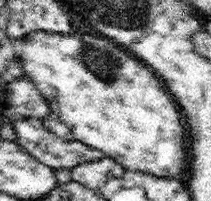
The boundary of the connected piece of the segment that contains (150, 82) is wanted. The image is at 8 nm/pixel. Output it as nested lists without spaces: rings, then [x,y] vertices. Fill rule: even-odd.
[[[37,28],[37,30],[33,30],[33,32],[23,34],[19,39],[21,40],[21,46],[23,47],[17,60],[19,60],[19,65],[21,65],[23,73],[25,73],[25,77],[35,84],[36,89],[43,95],[43,99],[45,99],[50,106],[50,110],[61,119],[61,122],[64,122],[71,129],[71,132],[75,135],[75,141],[97,148],[97,150],[103,150],[109,157],[111,157],[111,159],[114,159],[117,163],[123,164],[123,166],[127,166],[127,169],[129,170],[163,175],[175,179],[179,179],[181,174],[185,172],[185,166],[188,166],[188,164],[187,154],[184,154],[184,142],[188,142],[188,140],[183,137],[185,130],[183,130],[181,113],[179,113],[180,110],[162,81],[158,77],[155,78],[156,75],[154,72],[141,60],[127,56],[123,49],[120,50],[117,47],[118,44],[113,39],[108,38],[107,40],[107,37],[99,38],[99,36],[95,36],[91,45],[84,43],[82,39],[67,32],[51,32],[50,30]]]

